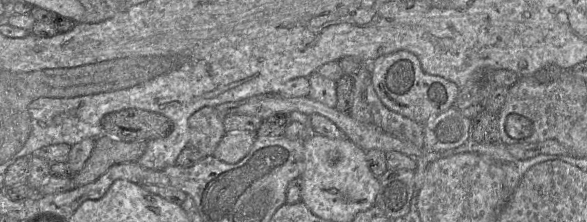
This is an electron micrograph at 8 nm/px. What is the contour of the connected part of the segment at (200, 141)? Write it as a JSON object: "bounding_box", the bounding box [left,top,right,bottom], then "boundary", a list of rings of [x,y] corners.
{"bounding_box":[188,106,226,156],"boundary":[[[204,106],[188,119],[189,145],[205,156],[213,155],[226,131],[223,119],[213,106]]]}

